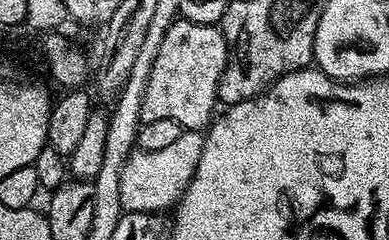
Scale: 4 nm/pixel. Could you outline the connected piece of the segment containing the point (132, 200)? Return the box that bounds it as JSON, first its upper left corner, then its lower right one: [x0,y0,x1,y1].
[120,131,205,213]

